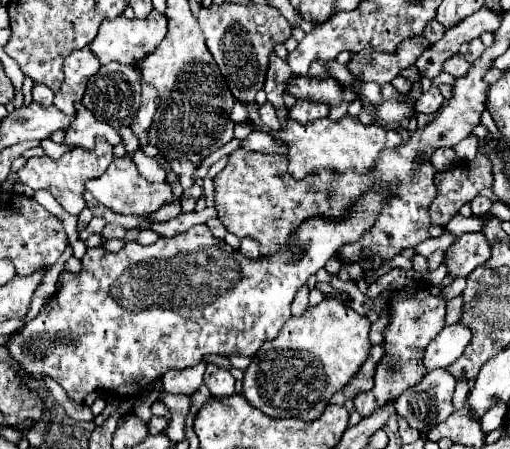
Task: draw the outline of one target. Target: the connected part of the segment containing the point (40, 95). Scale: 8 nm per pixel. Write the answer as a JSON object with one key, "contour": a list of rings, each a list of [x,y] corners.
{"contour":[[[35,84],[33,86],[33,100],[43,106],[51,106],[53,104],[53,90],[47,88],[45,84]]]}

